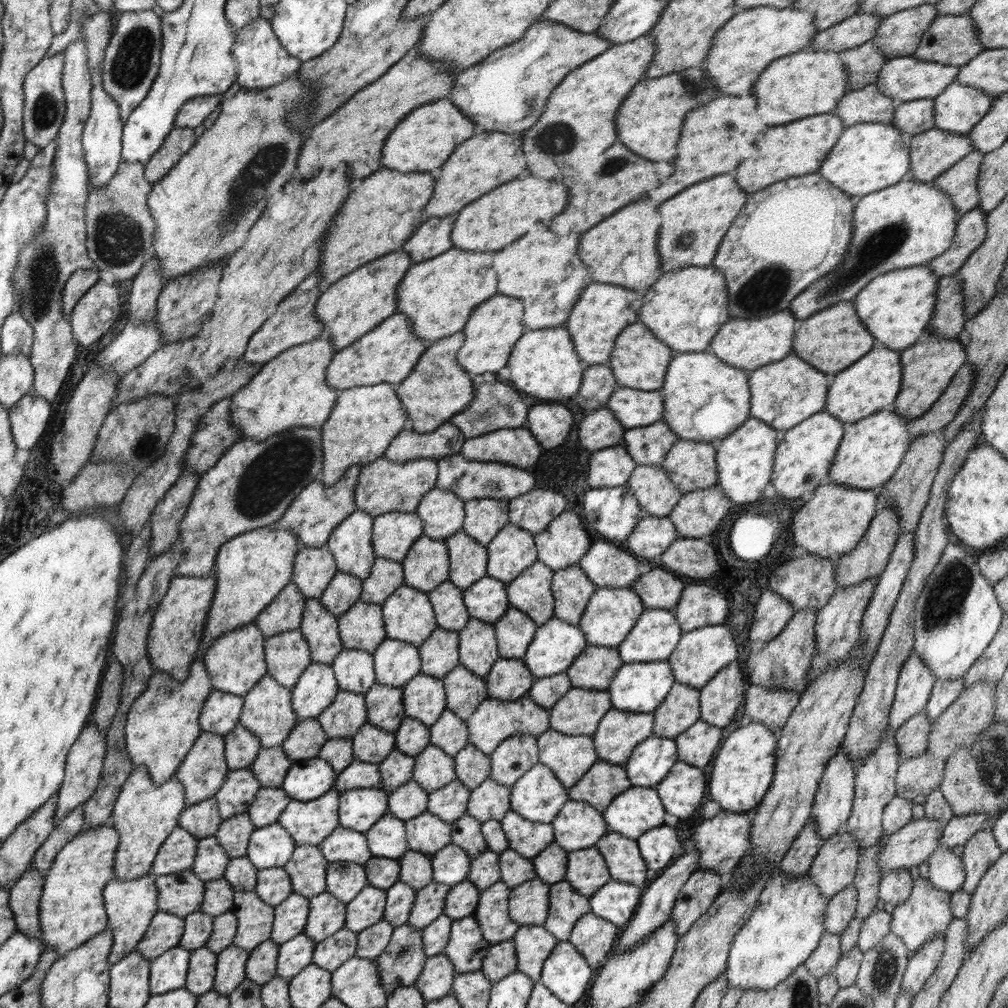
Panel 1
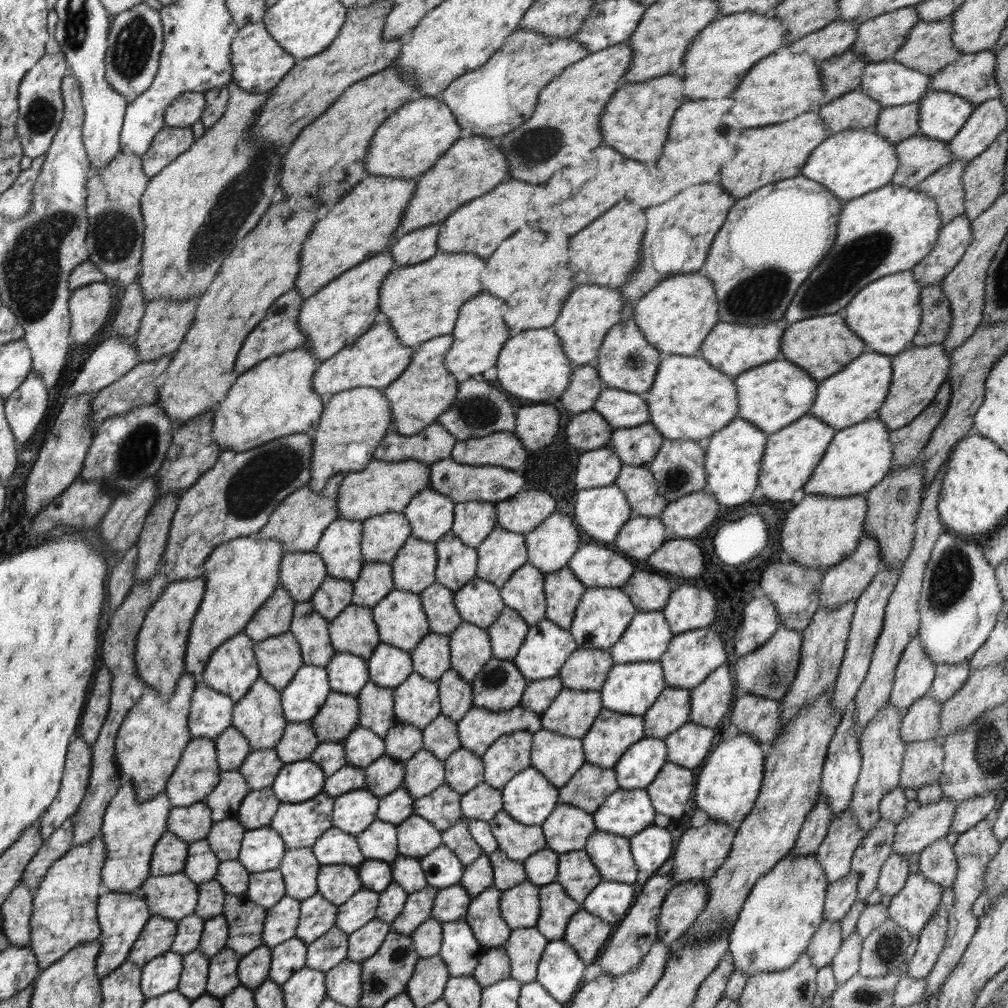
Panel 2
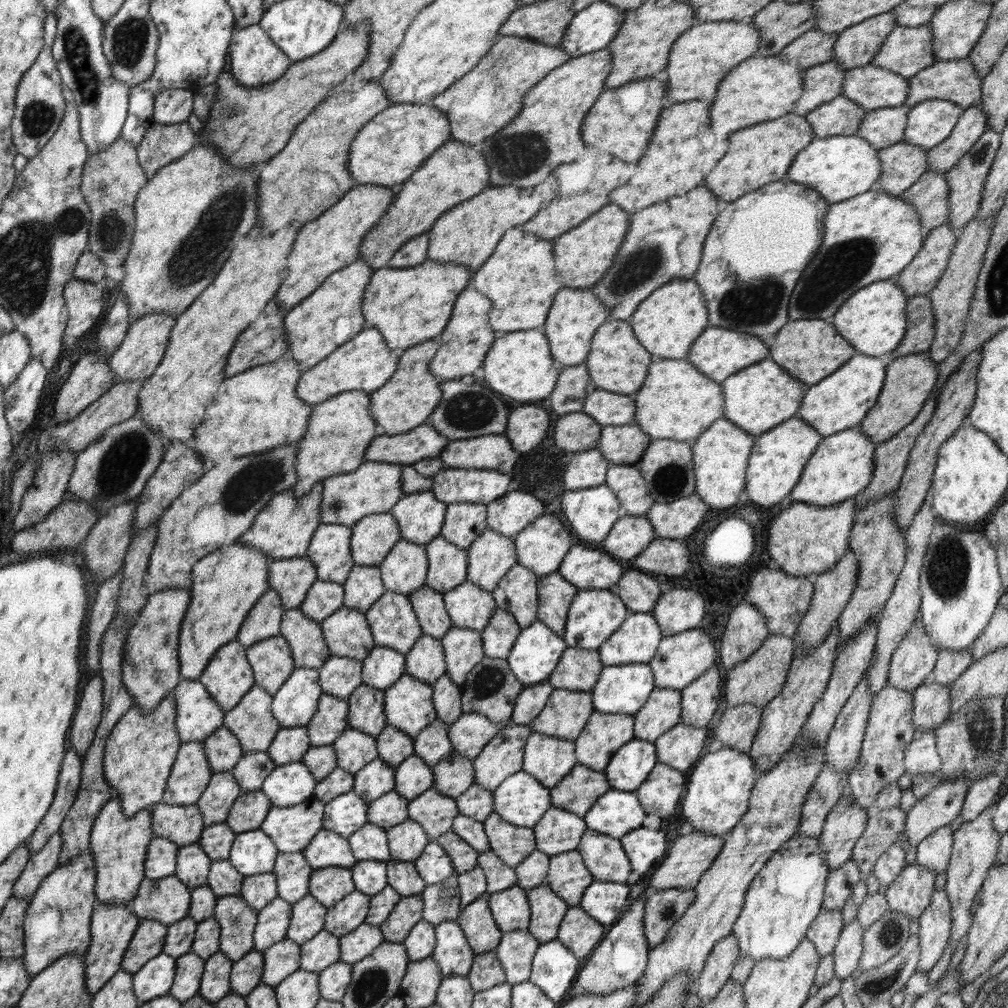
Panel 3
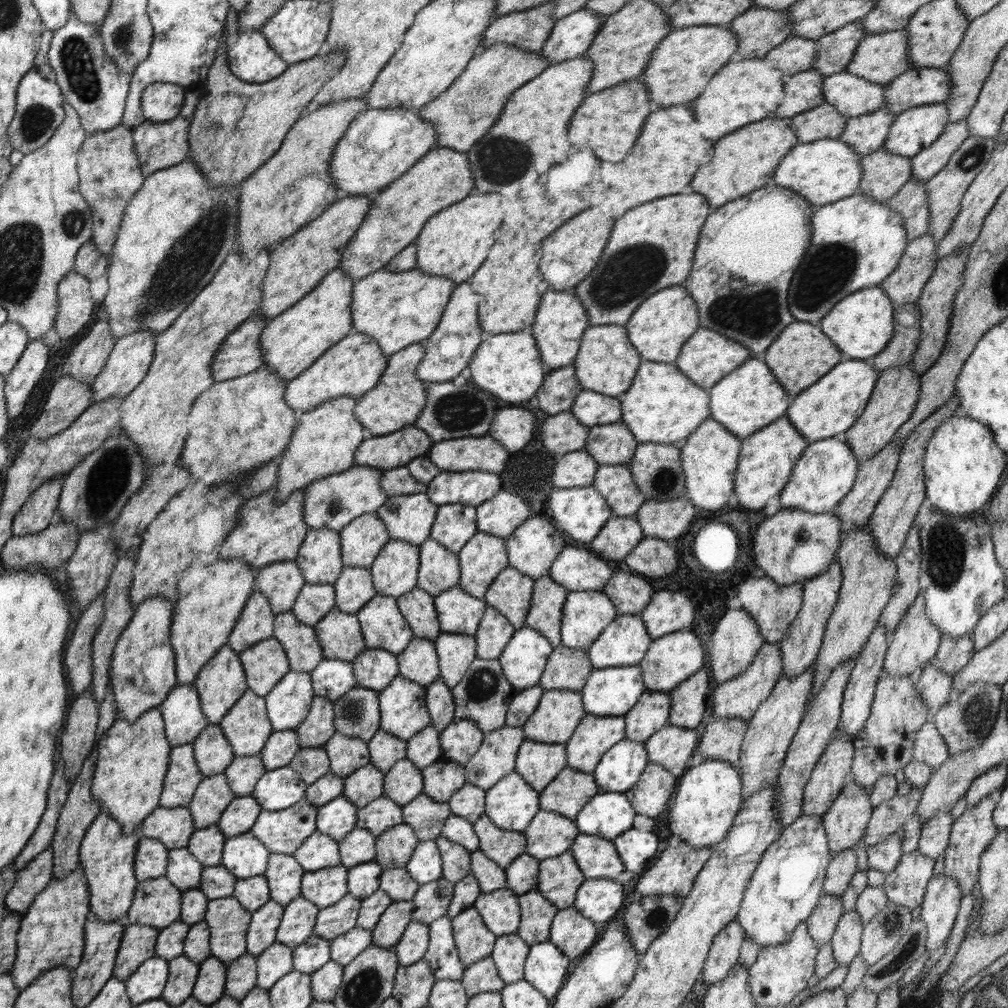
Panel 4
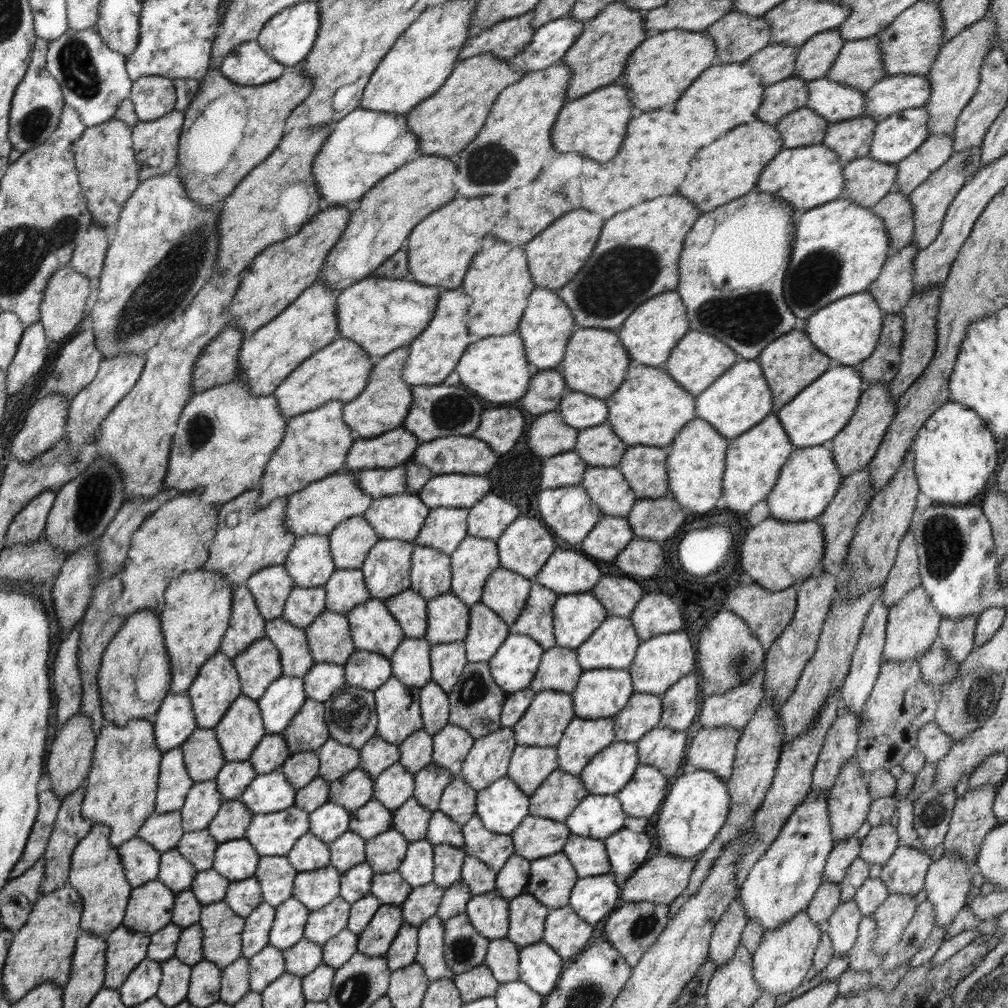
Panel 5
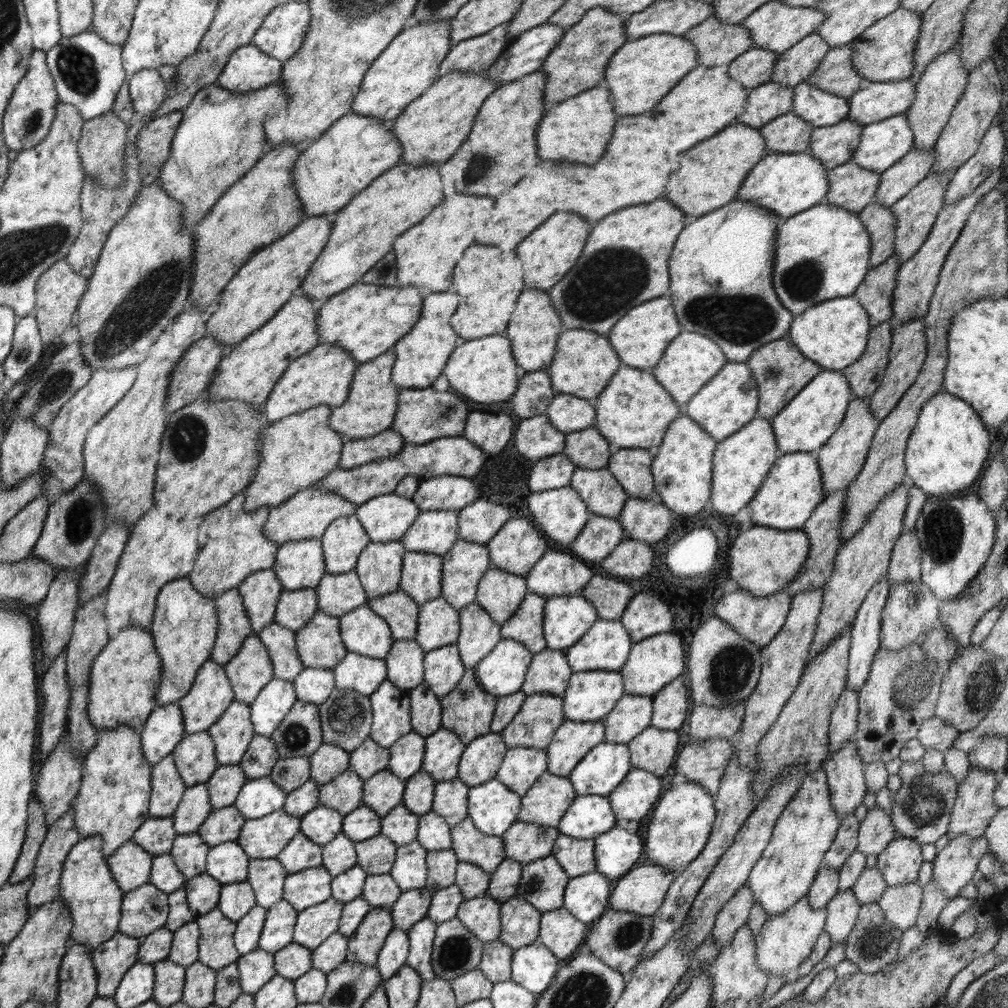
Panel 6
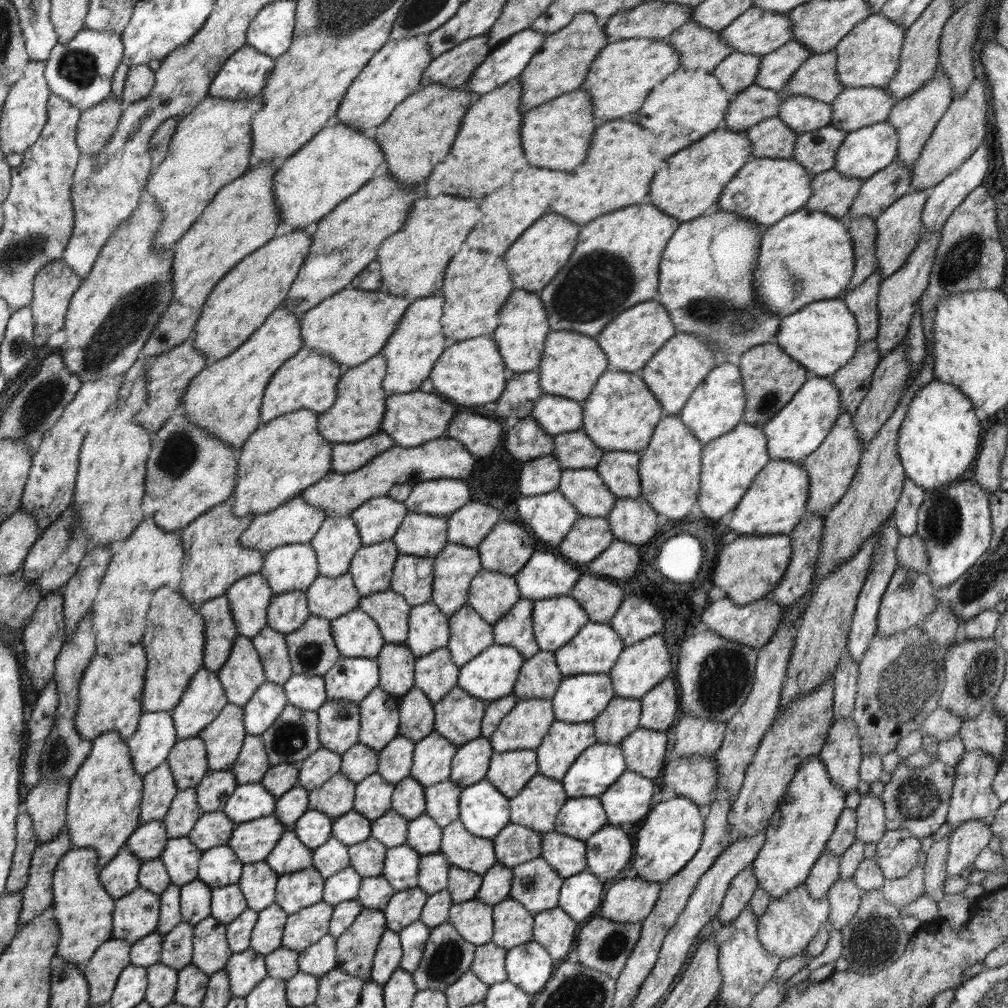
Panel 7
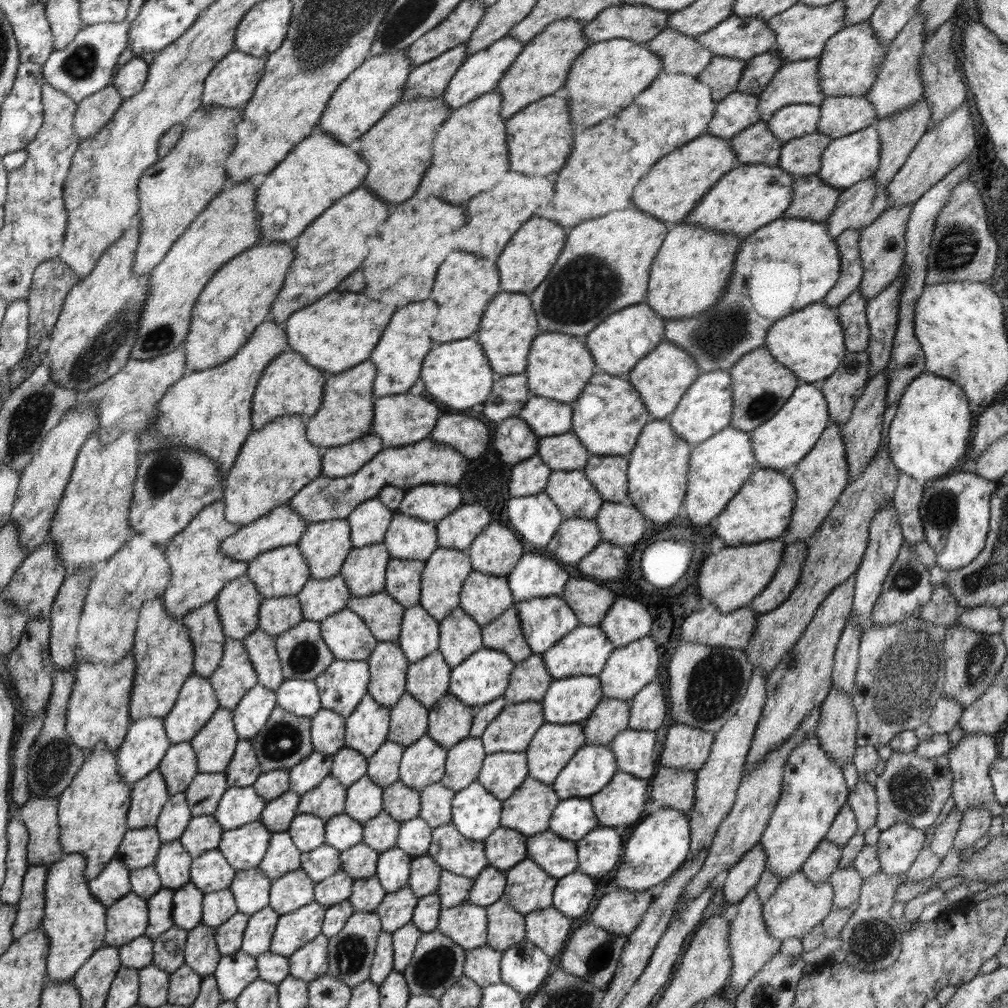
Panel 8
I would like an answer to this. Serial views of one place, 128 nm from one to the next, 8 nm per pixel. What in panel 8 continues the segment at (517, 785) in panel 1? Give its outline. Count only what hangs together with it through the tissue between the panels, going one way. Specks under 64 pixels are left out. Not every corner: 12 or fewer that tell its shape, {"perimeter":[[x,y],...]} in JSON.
{"perimeter":[[477,780],[456,791],[452,821],[483,841],[501,825],[502,801]]}

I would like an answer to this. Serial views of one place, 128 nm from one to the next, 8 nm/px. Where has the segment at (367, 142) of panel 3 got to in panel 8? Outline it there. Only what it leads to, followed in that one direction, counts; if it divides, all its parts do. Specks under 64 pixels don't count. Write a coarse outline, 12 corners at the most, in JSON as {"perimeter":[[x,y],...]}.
{"perimeter":[[316,128],[269,173],[257,226],[293,243],[369,172]]}

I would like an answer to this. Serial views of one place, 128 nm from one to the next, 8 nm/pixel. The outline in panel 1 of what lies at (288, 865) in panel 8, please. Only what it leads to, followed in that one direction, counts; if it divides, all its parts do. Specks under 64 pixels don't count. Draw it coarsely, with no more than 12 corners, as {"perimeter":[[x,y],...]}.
{"perimeter":[[338,826],[318,848],[328,862],[364,865],[363,832]]}

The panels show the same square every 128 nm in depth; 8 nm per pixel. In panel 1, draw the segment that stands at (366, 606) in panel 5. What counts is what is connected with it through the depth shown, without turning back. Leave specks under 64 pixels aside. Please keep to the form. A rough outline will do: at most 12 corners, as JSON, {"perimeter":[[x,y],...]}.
{"perimeter":[[426,592],[381,606],[388,638],[419,647],[439,628]]}

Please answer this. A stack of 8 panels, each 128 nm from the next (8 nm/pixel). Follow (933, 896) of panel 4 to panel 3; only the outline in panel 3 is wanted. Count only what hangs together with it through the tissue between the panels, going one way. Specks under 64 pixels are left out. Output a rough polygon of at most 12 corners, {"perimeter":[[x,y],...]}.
{"perimeter":[[934,890],[920,915],[917,972],[930,972],[949,944],[952,906]]}

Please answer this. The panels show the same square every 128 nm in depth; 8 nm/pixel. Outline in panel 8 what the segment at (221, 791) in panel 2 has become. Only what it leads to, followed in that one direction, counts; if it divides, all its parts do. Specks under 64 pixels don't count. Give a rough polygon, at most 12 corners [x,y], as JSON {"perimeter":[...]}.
{"perimeter":[[186,793],[170,795],[155,825],[180,838],[193,818]]}

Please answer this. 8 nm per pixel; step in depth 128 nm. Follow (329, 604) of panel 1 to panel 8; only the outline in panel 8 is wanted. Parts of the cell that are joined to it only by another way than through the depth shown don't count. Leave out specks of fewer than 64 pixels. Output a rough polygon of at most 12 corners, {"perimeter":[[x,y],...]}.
{"perimeter":[[296,595],[262,600],[259,629],[277,636],[304,620]]}

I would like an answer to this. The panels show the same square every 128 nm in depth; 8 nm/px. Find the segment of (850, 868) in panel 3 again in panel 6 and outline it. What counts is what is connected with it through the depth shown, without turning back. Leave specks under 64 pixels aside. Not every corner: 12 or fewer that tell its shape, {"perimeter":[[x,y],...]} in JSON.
{"perimeter":[[852,814],[840,822],[823,864],[839,871],[857,851],[860,822]]}

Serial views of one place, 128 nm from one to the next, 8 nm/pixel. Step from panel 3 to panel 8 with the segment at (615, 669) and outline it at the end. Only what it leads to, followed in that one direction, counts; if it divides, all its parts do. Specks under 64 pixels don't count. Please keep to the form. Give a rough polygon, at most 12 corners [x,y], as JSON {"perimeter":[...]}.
{"perimeter":[[600,677],[554,679],[546,723],[581,724],[605,698]]}

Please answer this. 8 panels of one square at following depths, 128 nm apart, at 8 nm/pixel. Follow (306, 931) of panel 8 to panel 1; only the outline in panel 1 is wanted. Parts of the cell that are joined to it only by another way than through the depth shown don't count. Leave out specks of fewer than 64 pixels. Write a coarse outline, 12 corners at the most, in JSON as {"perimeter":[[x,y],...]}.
{"perimeter":[[366,885],[346,904],[344,927],[383,919],[386,890]]}

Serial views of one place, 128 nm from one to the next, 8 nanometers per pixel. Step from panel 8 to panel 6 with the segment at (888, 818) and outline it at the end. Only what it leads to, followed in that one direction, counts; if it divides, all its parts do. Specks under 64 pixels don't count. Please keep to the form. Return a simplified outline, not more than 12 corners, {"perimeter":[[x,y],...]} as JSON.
{"perimeter":[[945,768],[902,784],[895,831],[918,844],[947,835],[957,782]]}

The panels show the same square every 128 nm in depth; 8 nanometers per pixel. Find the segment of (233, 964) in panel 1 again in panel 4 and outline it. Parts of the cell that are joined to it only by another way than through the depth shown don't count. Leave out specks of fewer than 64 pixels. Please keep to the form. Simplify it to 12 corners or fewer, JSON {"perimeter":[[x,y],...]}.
{"perimeter":[[208,957],[192,996],[210,1005],[224,995],[227,964]]}

